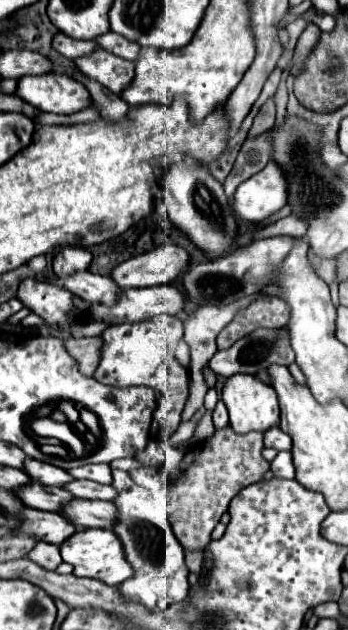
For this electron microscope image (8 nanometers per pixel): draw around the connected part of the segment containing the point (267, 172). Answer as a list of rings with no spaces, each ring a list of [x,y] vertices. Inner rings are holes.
[[[271,162],[239,184],[233,198],[233,212],[239,220],[257,224],[285,206],[285,178]]]

